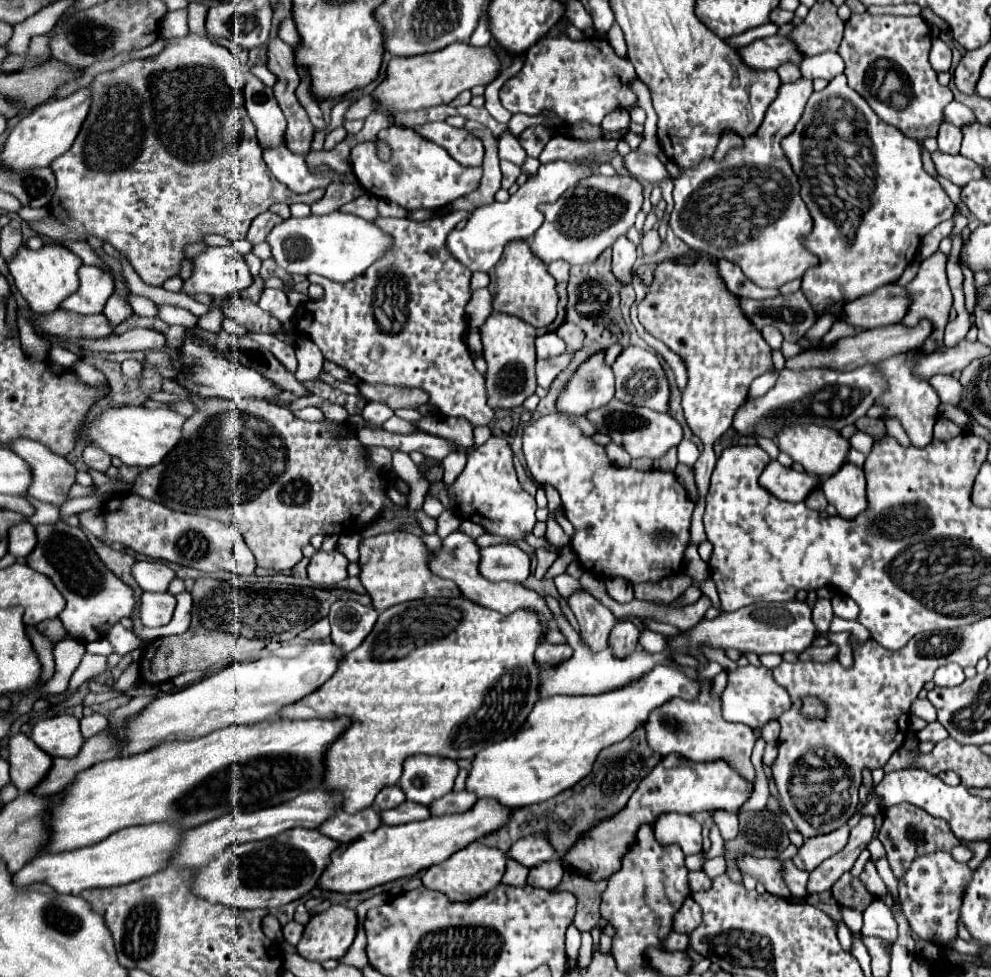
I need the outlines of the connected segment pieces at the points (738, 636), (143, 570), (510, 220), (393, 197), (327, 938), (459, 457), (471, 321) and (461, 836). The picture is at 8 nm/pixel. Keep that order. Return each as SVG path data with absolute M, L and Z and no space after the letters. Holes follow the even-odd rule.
M787 601L787 603L755 603L733 613L721 613L713 621L699 621L693 629L685 631L679 637L671 637L669 645L681 653L687 653L689 647L701 647L703 643L717 647L717 649L739 649L741 653L751 651L757 655L763 653L801 653L811 647L813 639L817 637L817 629L811 619L811 607L803 601Z
M135 561L131 573L143 591L167 591L169 581L175 577L175 573L159 561Z
M553 161L547 165L541 165L537 175L529 177L527 183L523 187L519 187L519 191L515 195L511 195L505 203L493 203L487 207L477 209L477 213L473 213L465 225L465 229L453 229L453 233L449 233L447 245L449 251L471 271L489 271L503 253L503 247L513 241L513 239L529 239L533 237L533 233L541 227L543 223L543 215L539 213L539 205L541 203L553 203L557 201L571 185L577 185L581 179L587 179L591 175L597 173L599 163L595 161Z
M387 127L387 129L379 131L379 137L385 139L393 149L393 157L389 163L383 163L377 157L375 145L371 141L357 143L351 149L353 173L355 173L355 165L357 165L355 177L359 179L359 183L363 185L363 189L367 193L371 193L379 199L395 201L397 205L401 205L407 211L439 209L439 207L447 207L455 199L475 191L481 183L481 175L483 175L481 167L473 167L473 169L463 167L441 145L421 137L415 129ZM397 169L399 169L399 175L395 175Z
M331 905L327 911L321 911L317 915L313 915L309 919L309 923L305 925L305 931L303 931L303 937L297 945L299 949L299 955L309 959L309 961L327 961L327 959L339 959L347 953L347 949L351 947L353 939L355 939L355 933L357 933L357 911L355 909L349 909L345 905Z
M455 451L455 453L447 455L441 461L441 465L443 465L443 483L451 485L455 481L455 477L465 469L465 461L467 461L465 451Z
M477 289L473 293L469 305L465 307L467 322L470 328L480 329L483 323L485 323L485 319L493 313L491 301L493 301L493 295L491 295L489 289Z
M479 799L469 811L455 813L455 815L441 815L429 817L425 821L413 821L403 825L381 825L381 829L373 833L365 833L353 843L341 845L333 857L329 869L321 875L321 887L341 893L357 893L365 891L399 877L411 877L431 865L437 865L451 857L455 851L467 847L469 843L499 831L511 819L513 809L505 809L499 801L493 799Z

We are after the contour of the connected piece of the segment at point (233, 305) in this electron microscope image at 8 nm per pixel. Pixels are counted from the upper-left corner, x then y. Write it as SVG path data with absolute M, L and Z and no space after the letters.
M231 295L225 301L223 313L225 317L237 319L253 333L271 333L281 329L279 321L271 313L265 313L259 305L255 305L251 299L243 299L241 295Z

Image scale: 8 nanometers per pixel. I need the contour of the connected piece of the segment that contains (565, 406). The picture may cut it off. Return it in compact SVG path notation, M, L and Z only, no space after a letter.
M597 351L575 369L563 387L555 409L569 415L587 415L589 411L607 405L613 399L613 393L613 371L605 363L605 351Z

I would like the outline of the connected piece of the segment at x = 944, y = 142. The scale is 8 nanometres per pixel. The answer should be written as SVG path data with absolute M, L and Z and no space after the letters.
M941 123L939 133L937 133L937 143L939 143L939 151L957 155L959 145L961 145L961 129L951 123Z

